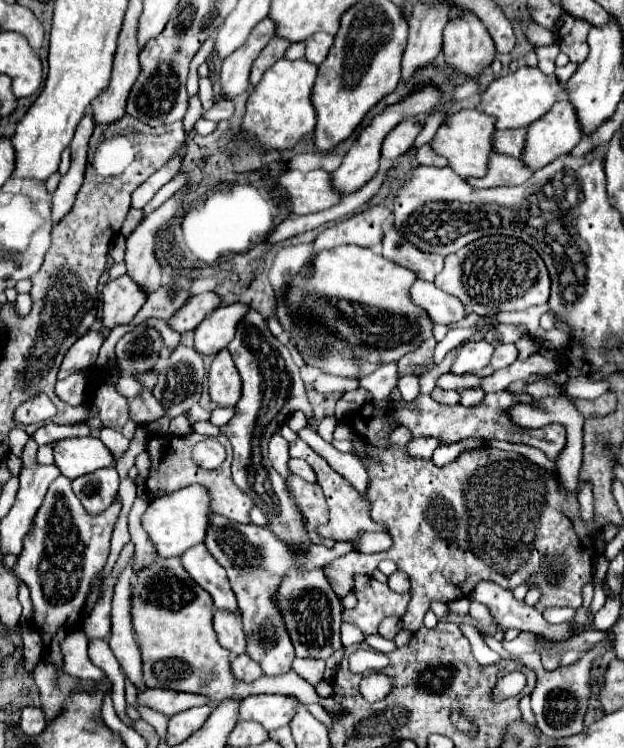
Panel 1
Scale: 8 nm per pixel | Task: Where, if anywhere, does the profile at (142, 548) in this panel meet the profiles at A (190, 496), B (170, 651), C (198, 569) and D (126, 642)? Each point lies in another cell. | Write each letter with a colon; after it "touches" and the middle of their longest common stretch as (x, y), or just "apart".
A: touches (152, 542)
B: touches (146, 567)
C: apart
D: touches (131, 567)

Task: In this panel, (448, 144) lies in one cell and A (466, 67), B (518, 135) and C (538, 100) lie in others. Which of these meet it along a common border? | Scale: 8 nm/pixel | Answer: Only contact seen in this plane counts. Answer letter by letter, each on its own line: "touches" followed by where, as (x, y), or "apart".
A: apart
B: touches (492, 140)
C: touches (489, 115)

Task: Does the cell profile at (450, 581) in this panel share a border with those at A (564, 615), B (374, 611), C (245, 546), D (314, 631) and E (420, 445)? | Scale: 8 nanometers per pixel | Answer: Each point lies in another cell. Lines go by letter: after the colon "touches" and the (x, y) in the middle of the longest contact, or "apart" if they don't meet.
A: touches (560, 606)
B: touches (354, 577)
C: touches (339, 556)
D: touches (330, 584)
E: touches (419, 456)

